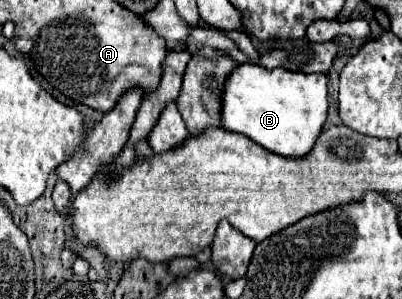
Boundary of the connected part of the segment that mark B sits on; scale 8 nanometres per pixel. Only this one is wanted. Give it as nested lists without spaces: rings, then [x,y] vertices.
[[[243,63],[231,75],[227,75],[227,83],[223,87],[223,99],[221,99],[221,127],[227,131],[235,131],[241,135],[247,135],[261,147],[265,147],[271,153],[283,155],[283,157],[303,157],[311,151],[315,139],[319,137],[325,117],[327,117],[327,75],[323,73],[295,73],[275,67],[265,69],[261,65]]]

